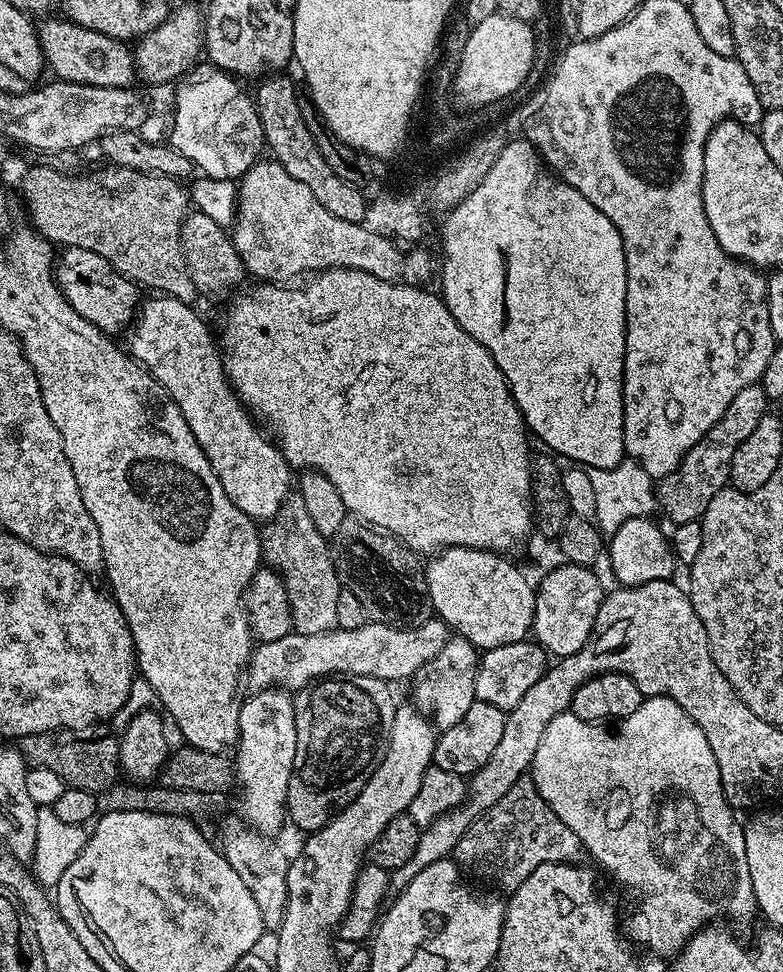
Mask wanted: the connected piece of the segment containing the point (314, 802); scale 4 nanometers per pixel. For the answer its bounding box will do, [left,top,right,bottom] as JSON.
[286,676,398,834]

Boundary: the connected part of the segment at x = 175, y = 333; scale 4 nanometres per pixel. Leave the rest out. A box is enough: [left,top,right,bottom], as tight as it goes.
[126,294,290,521]

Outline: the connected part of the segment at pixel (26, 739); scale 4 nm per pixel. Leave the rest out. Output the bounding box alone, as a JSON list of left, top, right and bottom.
[18,726,120,794]

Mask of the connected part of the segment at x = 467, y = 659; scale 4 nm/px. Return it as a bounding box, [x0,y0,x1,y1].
[411,634,479,729]

